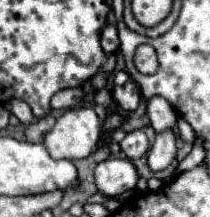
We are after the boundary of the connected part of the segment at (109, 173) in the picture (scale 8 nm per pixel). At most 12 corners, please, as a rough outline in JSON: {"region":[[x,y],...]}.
{"region":[[129,159],[95,167],[97,189],[117,197],[135,189],[139,173]]}

